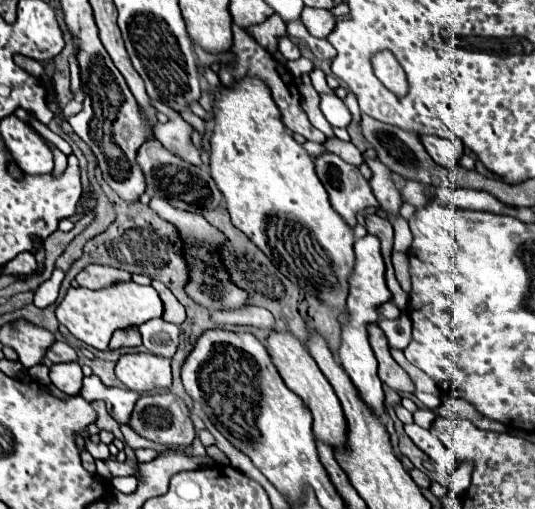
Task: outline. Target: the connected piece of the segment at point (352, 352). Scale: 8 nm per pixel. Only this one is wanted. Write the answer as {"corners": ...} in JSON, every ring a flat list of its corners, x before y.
{"corners":[[368,234,360,240,356,240,354,244,354,252,356,252,356,264,354,264,354,272,348,278,350,282,350,294,348,294,348,302,346,302,346,312,338,316,338,322,342,326,342,338,340,338,340,348,338,348,338,356,342,362,342,368,348,372,350,380,354,382,354,386,358,388,362,400,376,412,376,414,384,414,384,392,382,392,382,382,376,374,376,358,374,352,370,348,368,342,368,324,378,322,380,312,378,306,384,302,392,300,392,294,384,282,384,260,380,254,380,242]]}

